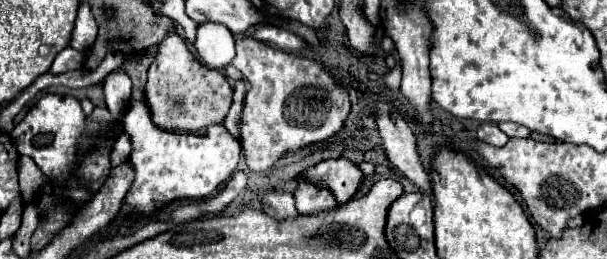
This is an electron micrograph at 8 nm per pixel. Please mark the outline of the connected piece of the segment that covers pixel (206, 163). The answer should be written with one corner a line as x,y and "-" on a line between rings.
130,100
124,114
124,130
132,138
130,162
136,168
136,178
124,198
122,210
134,214
150,214
164,202
178,198
206,198
226,182
240,162
240,142
234,138
224,124
206,126
204,134
190,132
168,132
160,130
150,122
150,112
142,100

